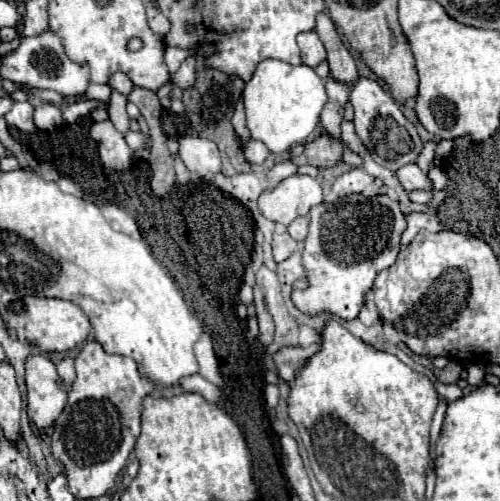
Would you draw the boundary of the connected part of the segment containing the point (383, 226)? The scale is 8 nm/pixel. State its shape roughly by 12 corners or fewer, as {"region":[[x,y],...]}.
{"region":[[388,196],[312,208],[308,316],[358,318],[396,262],[406,218]]}

